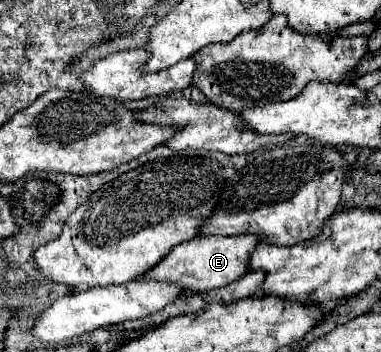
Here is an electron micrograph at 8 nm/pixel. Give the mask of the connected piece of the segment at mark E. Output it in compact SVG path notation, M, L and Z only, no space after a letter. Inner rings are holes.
M237 235L237 237L195 237L191 241L179 243L173 247L171 253L167 253L155 267L151 267L141 279L155 279L163 283L179 283L183 287L183 293L203 293L217 287L225 287L227 283L233 283L243 273L247 273L247 257L257 245L255 235Z

